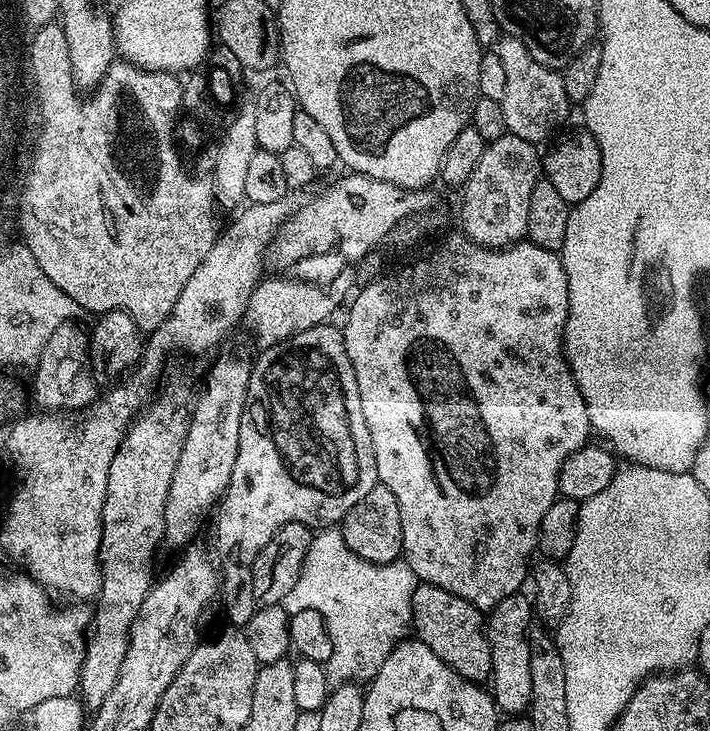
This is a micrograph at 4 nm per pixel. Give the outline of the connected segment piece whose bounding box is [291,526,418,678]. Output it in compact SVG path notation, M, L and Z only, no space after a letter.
M328 526L313 535L291 595L297 596L303 607L317 611L324 620L333 644L327 671L337 672L340 678L356 678L367 668L379 668L397 643L409 635L412 595L417 583L412 568L403 559L389 564L366 562L348 549L339 527Z

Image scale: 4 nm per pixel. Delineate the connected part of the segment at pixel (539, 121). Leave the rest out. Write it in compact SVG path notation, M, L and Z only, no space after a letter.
M501 35L494 45L494 51L498 62L502 62L506 80L499 101L502 106L502 118L506 118L507 131L534 145L539 145L540 140L547 141L568 116L570 101L566 94L563 75L534 62L528 48L516 36Z

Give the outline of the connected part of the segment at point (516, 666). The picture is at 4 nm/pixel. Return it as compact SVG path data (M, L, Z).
M517 594L510 598L502 598L502 602L498 602L498 606L490 609L486 616L486 635L488 637L488 645L490 646L490 654L492 655L492 674L490 677L490 685L492 684L492 688L490 687L490 695L492 699L495 700L497 709L504 714L527 713L532 702L532 691L530 690L530 650L532 649L532 645L530 643L530 623L528 624L528 619L533 619L533 616L533 605L530 603L529 597L524 594Z

